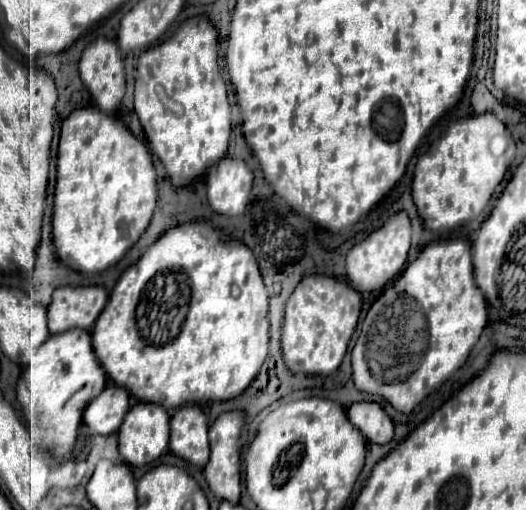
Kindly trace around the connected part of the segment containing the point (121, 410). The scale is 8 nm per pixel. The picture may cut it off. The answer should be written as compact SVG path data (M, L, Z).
M108 383L106 389L86 407L84 423L88 425L92 435L106 437L120 431L122 419L126 417L128 409L130 395L122 387Z

